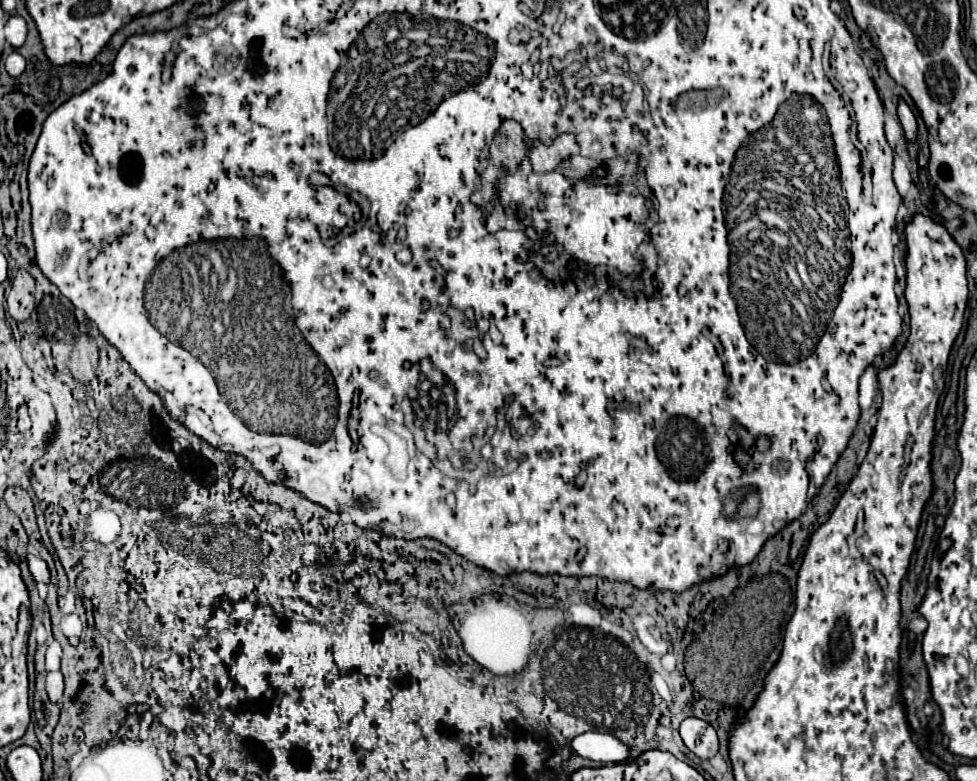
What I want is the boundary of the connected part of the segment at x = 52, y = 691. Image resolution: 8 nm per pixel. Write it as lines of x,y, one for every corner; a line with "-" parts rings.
61,671
47,673
47,695
53,703
59,703
61,695
63,695
63,673

